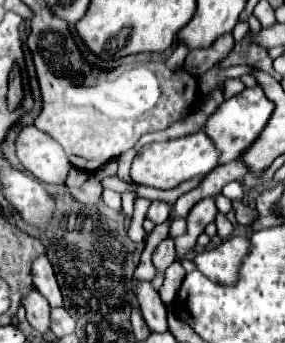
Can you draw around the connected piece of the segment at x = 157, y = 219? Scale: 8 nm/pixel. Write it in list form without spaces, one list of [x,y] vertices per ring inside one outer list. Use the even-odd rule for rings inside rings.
[[[158,199],[152,201],[152,205],[148,209],[148,219],[152,219],[156,225],[160,225],[168,219],[168,215],[170,215],[170,203],[158,201]]]

